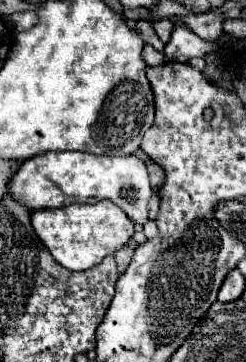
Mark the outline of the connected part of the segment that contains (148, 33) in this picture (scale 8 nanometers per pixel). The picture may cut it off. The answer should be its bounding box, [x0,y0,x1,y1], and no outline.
[132,20,163,51]

